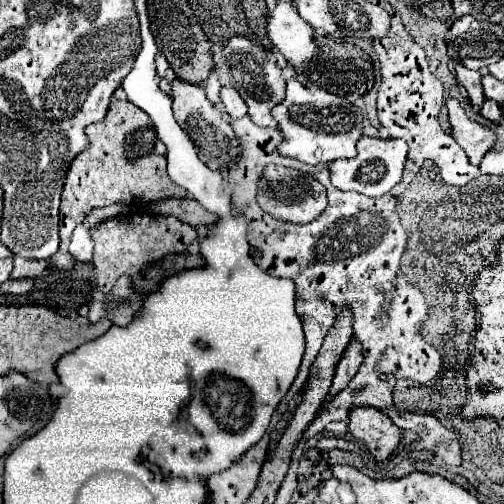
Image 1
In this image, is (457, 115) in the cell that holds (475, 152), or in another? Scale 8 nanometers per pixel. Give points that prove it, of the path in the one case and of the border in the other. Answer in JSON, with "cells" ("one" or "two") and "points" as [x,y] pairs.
{"cells":"one","points":[[467,134]]}

